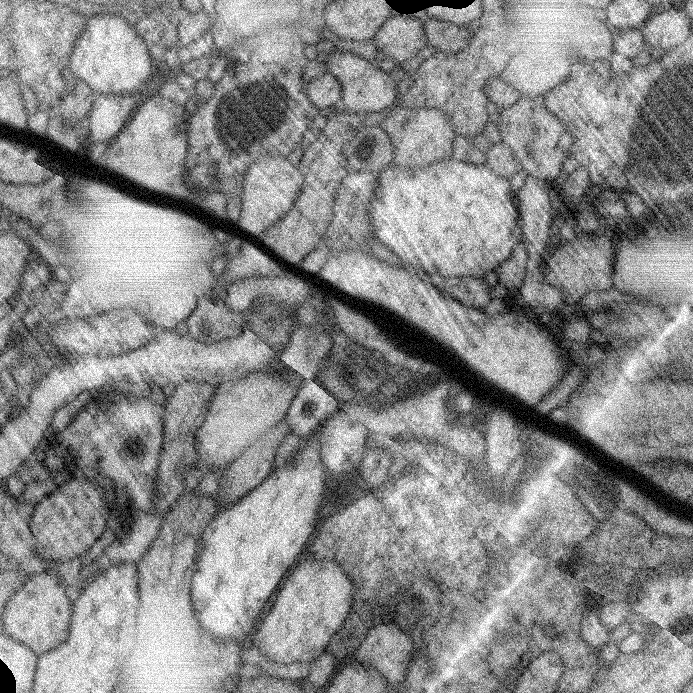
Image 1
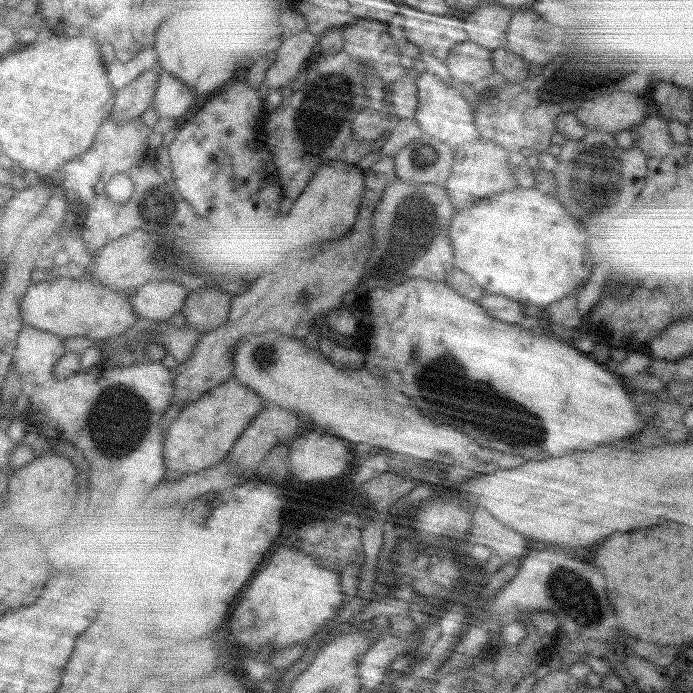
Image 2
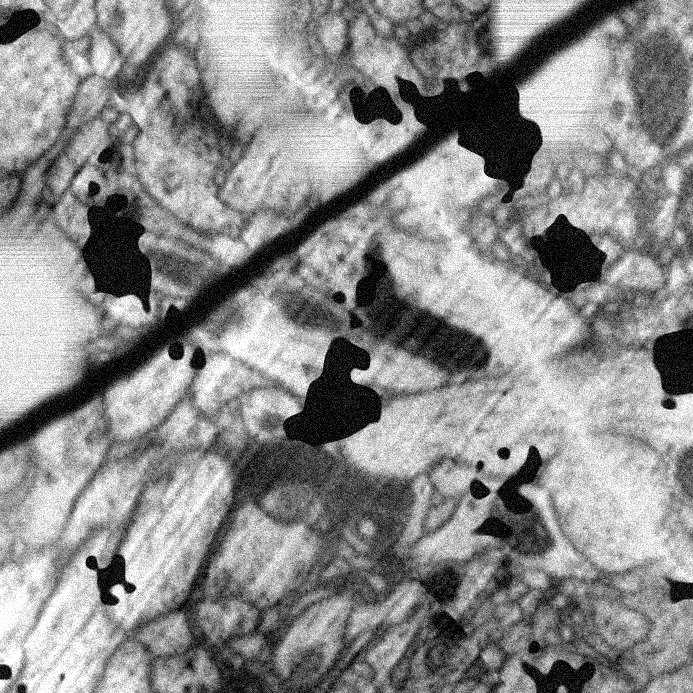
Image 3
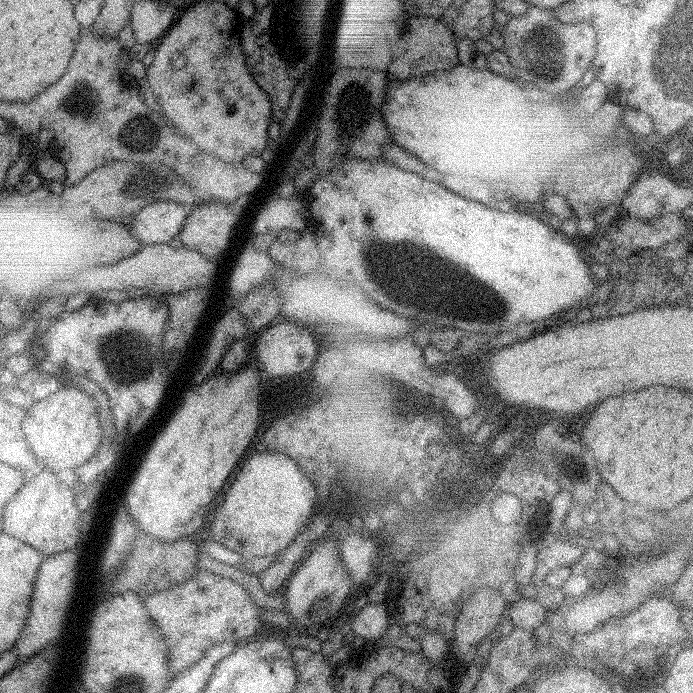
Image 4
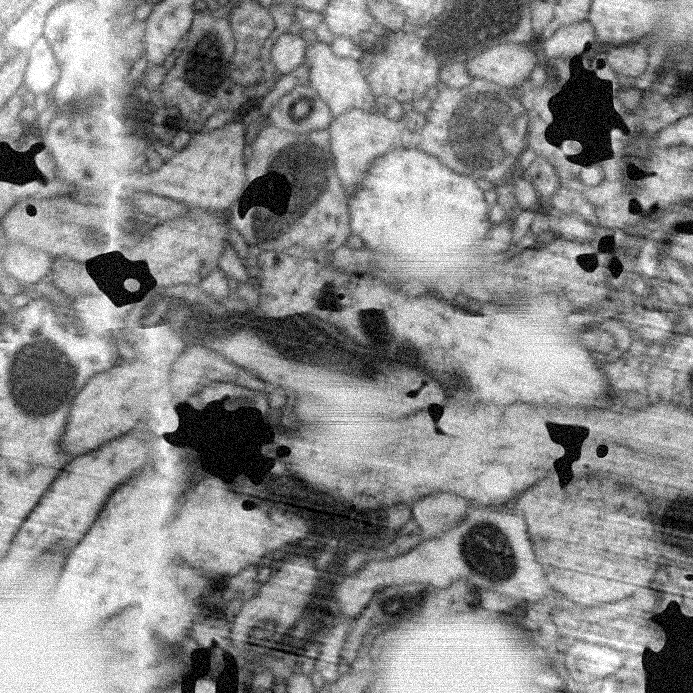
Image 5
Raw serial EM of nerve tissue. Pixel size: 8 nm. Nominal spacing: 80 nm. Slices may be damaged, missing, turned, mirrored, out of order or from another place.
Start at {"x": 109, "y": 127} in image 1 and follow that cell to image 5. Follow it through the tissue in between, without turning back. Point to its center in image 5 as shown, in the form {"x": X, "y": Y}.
{"x": 42, "y": 71}

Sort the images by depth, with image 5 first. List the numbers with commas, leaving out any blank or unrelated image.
5, 3, 2, 4, 1

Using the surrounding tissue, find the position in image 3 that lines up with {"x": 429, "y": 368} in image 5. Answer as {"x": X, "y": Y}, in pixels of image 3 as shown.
{"x": 444, "y": 341}

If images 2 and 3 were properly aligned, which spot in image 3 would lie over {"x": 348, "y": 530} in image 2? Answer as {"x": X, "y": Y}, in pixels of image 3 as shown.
{"x": 310, "y": 493}

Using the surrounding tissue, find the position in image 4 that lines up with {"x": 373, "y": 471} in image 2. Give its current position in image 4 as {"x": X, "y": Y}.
{"x": 343, "y": 361}

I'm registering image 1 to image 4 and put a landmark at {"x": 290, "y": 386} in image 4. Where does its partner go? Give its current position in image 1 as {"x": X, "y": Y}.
{"x": 345, "y": 482}

